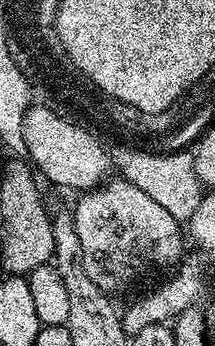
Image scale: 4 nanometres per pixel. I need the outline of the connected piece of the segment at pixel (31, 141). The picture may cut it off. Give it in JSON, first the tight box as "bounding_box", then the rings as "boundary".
{"bounding_box":[19,103,111,190],"boundary":[[[34,103],[30,107],[21,123],[19,135],[25,143],[24,155],[31,161],[32,167],[42,177],[45,175],[51,183],[58,184],[61,188],[88,190],[98,187],[110,175],[111,170],[105,163],[101,149],[97,147],[96,136],[92,131],[88,127],[80,128],[79,125],[64,120],[59,113],[52,112],[41,104]]]}

